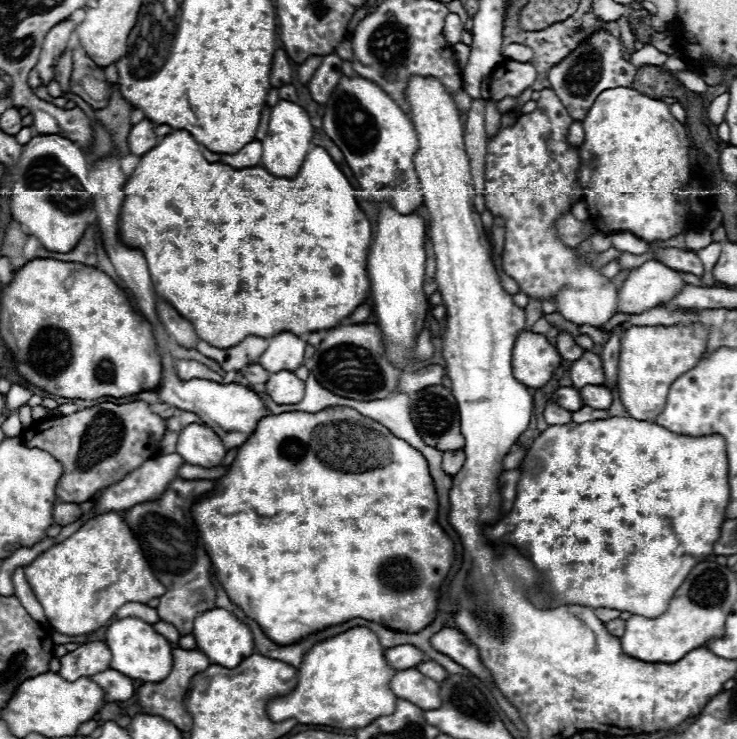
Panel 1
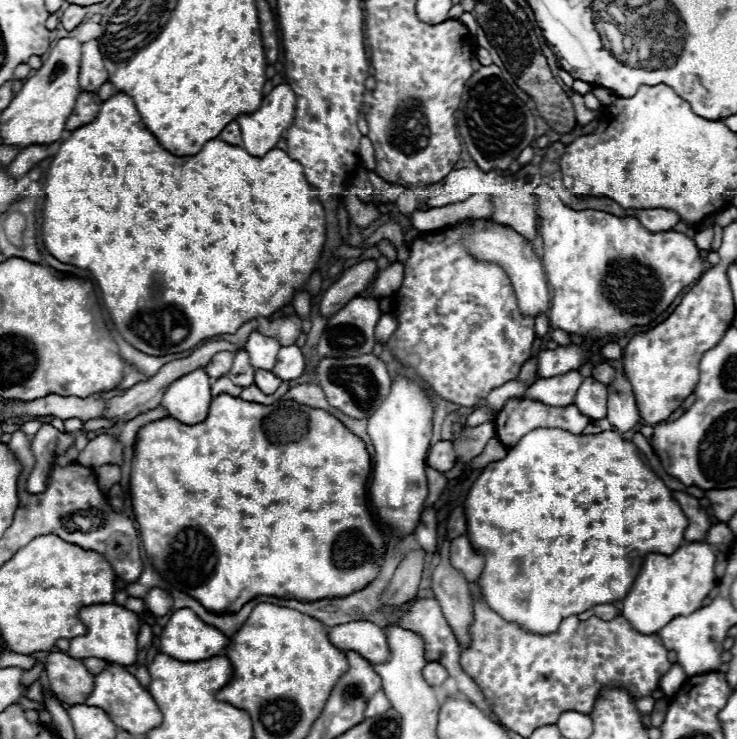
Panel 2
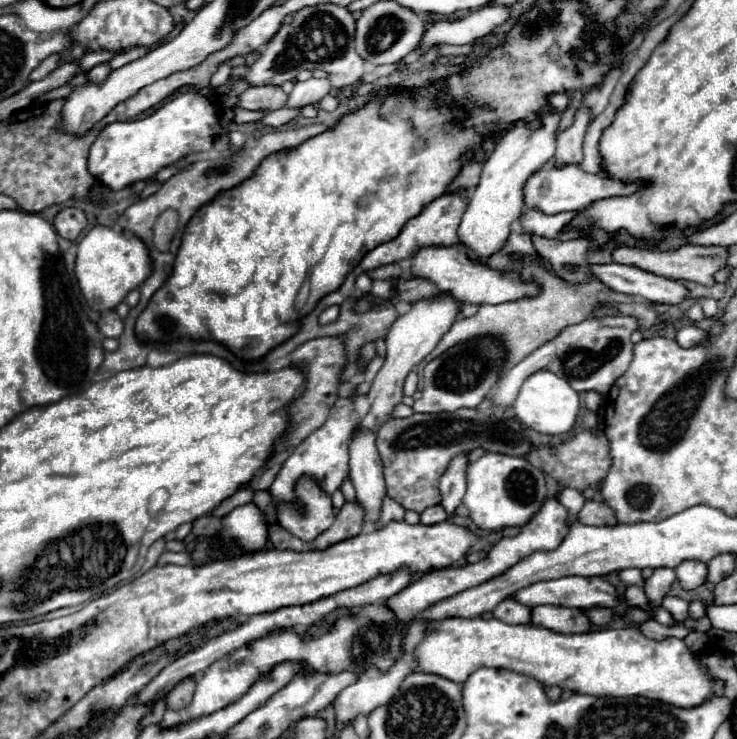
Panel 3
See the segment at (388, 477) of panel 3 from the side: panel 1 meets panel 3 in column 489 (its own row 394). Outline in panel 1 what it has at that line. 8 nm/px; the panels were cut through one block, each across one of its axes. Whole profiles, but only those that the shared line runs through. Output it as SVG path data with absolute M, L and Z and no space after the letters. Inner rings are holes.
M422 388L418 392L412 392L410 398L412 422L428 446L436 446L444 452L464 448L458 406L448 388Z

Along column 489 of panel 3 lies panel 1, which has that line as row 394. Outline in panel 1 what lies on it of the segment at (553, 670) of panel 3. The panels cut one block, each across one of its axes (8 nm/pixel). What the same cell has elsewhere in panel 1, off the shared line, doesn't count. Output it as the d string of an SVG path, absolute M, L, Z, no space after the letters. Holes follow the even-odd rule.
M632 326L622 334L618 394L632 418L654 420L664 410L670 384L698 364L706 350L706 336L708 332L694 326Z

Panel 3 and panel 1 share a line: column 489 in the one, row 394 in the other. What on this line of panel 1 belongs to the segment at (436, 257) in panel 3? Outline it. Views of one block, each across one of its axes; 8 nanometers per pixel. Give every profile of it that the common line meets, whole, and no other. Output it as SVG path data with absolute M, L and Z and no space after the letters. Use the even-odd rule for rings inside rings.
M276 372L264 386L264 392L276 404L296 404L304 396L304 382L294 372Z

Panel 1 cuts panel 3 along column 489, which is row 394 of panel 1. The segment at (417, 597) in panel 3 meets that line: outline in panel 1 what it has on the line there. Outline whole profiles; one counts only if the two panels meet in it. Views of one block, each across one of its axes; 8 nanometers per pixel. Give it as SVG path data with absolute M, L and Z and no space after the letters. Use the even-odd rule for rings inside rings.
M558 388L554 392L554 400L558 406L562 406L564 410L568 412L576 412L580 410L584 404L582 404L582 396L576 388Z

